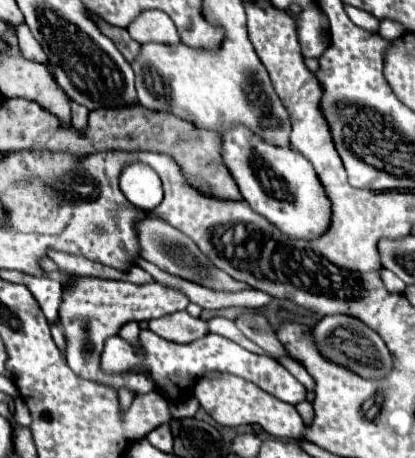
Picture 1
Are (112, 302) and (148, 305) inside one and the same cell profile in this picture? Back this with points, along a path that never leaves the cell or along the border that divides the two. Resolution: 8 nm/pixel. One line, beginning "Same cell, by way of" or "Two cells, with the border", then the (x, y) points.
Same cell, by way of (131, 299)

